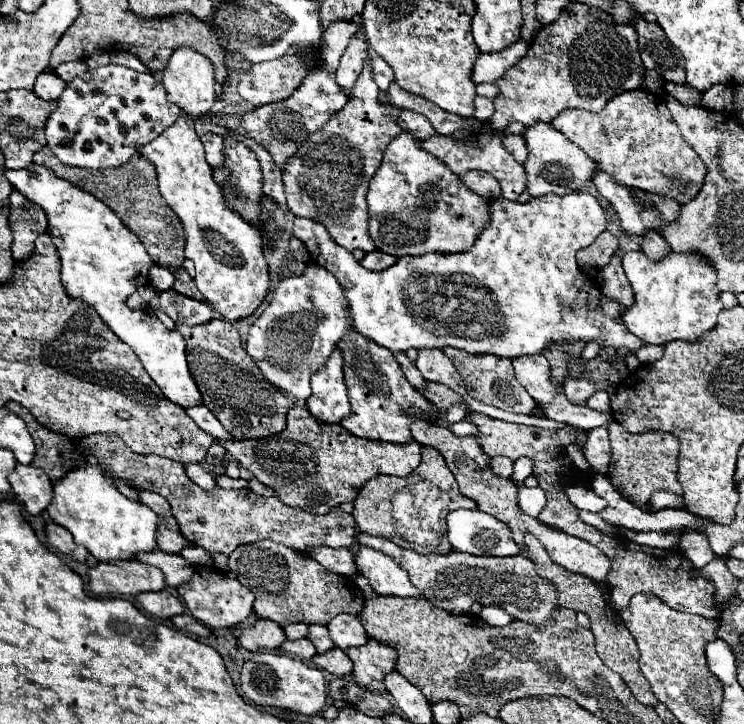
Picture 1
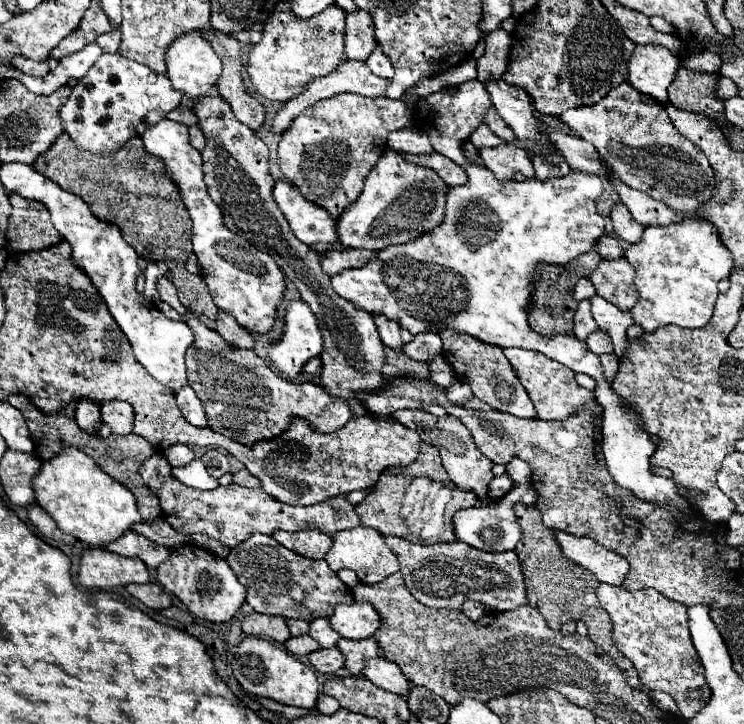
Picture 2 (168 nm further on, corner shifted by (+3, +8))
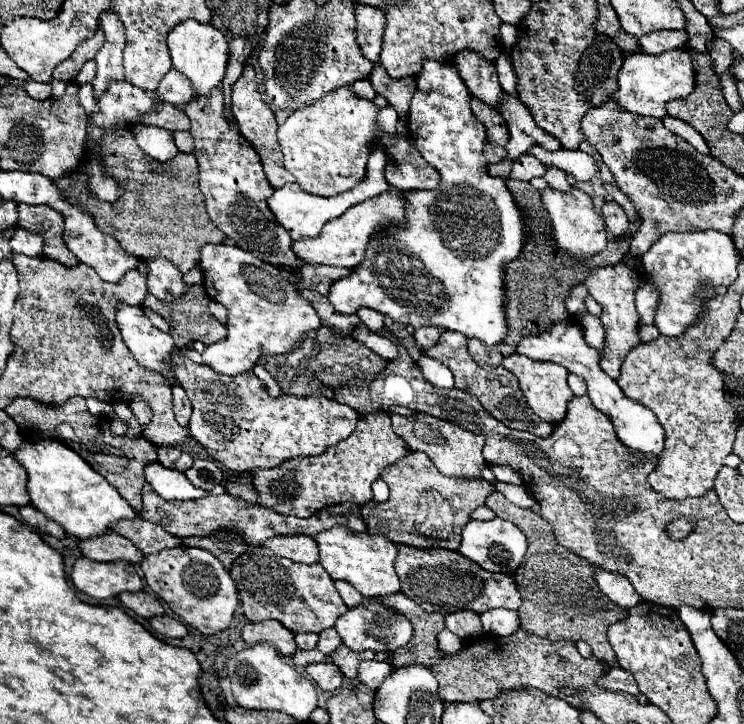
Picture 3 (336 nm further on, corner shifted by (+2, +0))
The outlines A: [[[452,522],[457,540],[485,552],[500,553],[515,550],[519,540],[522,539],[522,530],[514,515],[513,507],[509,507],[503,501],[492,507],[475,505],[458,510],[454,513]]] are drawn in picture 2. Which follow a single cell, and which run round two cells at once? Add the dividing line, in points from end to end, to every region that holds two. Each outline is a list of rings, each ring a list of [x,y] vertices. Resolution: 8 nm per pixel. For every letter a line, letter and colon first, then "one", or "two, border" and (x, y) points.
A: one

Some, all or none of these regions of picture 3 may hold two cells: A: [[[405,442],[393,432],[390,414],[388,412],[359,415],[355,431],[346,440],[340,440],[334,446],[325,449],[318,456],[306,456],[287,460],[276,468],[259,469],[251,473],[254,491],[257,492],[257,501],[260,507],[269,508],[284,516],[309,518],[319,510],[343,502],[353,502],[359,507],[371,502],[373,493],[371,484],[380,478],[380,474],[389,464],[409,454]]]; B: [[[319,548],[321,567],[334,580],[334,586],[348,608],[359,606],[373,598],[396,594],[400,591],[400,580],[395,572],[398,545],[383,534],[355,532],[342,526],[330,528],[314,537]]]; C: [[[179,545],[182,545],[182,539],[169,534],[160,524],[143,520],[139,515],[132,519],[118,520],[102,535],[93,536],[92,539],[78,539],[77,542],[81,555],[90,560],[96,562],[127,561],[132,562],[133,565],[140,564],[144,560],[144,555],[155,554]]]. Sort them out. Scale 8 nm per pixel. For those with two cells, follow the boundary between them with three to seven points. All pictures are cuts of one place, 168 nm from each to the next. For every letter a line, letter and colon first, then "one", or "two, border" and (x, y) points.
A: one
B: two, border (334, 581), (338, 579), (348, 581), (365, 601)
C: two, border (109, 529), (126, 537), (143, 555)

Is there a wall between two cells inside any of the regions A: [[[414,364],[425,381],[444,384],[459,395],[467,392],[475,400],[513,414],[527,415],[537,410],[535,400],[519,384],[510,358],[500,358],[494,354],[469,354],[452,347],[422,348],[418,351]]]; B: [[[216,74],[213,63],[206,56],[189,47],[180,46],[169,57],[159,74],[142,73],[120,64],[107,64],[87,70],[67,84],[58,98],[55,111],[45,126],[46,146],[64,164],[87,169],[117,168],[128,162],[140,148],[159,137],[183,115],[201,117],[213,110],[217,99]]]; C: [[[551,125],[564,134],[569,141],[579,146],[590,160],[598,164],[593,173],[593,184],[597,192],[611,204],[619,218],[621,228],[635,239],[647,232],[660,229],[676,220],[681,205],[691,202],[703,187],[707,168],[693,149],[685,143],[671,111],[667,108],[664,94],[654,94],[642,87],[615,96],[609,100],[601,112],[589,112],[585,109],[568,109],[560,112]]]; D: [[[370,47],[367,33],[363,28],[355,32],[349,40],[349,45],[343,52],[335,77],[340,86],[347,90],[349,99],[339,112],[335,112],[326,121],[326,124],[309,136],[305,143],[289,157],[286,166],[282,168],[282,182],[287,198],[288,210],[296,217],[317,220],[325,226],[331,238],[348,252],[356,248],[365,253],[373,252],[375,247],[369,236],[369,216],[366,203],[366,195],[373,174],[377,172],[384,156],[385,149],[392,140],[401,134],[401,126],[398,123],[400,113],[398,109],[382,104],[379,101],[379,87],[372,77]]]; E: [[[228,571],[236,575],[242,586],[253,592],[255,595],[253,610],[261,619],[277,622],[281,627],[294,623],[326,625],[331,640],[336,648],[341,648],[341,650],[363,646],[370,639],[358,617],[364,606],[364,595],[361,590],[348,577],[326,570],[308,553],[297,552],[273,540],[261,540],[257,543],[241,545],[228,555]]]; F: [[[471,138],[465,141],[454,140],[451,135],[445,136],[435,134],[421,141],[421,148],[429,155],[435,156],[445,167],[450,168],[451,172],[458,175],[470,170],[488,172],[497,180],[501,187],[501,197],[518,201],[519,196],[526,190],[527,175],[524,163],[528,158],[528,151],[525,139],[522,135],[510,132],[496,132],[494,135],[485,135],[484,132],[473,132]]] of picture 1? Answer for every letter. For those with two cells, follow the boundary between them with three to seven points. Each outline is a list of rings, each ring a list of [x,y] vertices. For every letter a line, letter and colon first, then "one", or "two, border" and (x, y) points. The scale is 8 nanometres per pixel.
A: two, border (443, 349), (443, 353), (457, 370), (467, 391)
B: two, border (158, 75), (165, 88), (167, 98), (183, 114)
C: two, border (598, 167), (609, 173), (618, 183), (656, 193), (667, 199), (675, 199), (681, 204)
D: two, border (368, 58), (364, 62), (350, 93)
E: two, border (357, 616), (341, 612), (337, 613), (325, 624)
F: two, border (503, 132), (500, 138), (502, 146), (517, 161), (523, 163)

